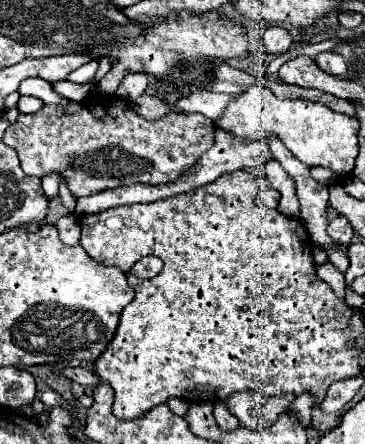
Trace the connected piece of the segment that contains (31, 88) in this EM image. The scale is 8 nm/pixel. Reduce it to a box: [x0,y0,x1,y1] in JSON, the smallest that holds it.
[20,77,70,105]

